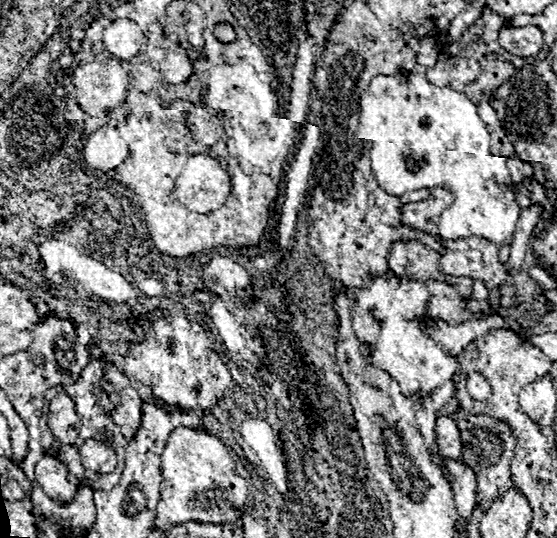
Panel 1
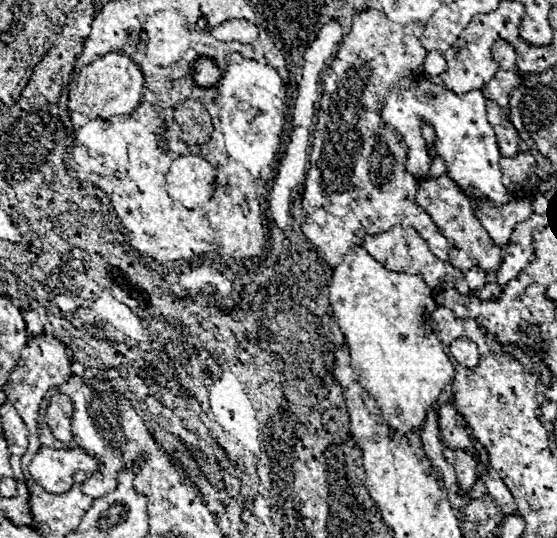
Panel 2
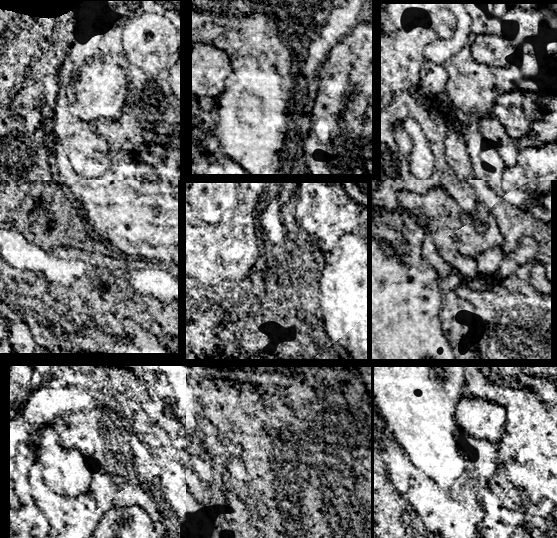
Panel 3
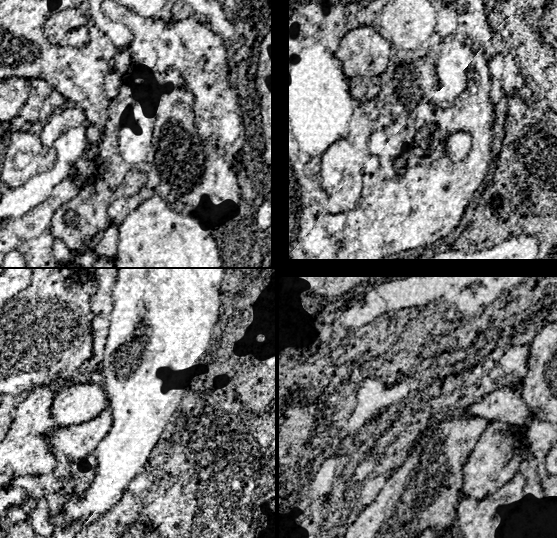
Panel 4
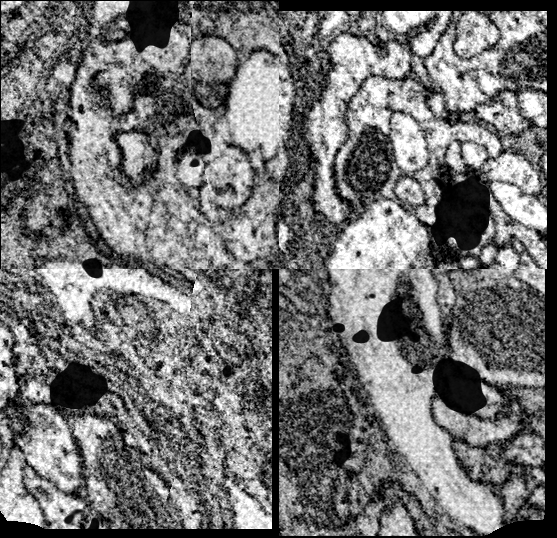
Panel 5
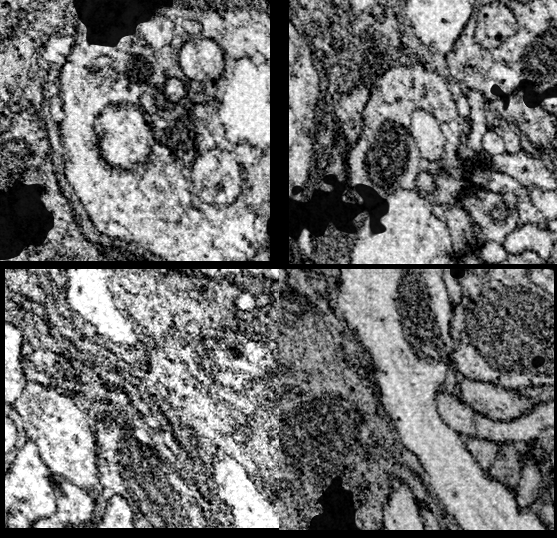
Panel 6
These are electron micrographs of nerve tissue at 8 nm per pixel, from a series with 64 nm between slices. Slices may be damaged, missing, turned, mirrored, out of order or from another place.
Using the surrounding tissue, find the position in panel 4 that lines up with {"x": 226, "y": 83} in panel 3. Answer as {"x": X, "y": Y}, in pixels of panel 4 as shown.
{"x": 344, "y": 67}

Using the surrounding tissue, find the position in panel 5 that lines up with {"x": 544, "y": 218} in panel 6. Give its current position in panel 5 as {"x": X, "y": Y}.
{"x": 524, "y": 225}

